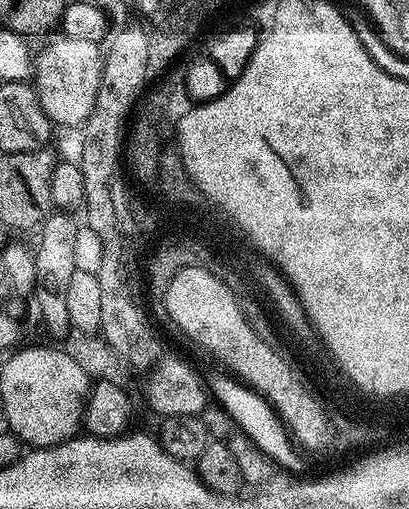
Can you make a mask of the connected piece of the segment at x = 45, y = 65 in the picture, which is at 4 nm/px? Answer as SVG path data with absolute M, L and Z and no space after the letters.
M59 36L35 57L35 86L40 104L56 126L80 128L93 111L99 91L105 56L102 46L93 41Z

